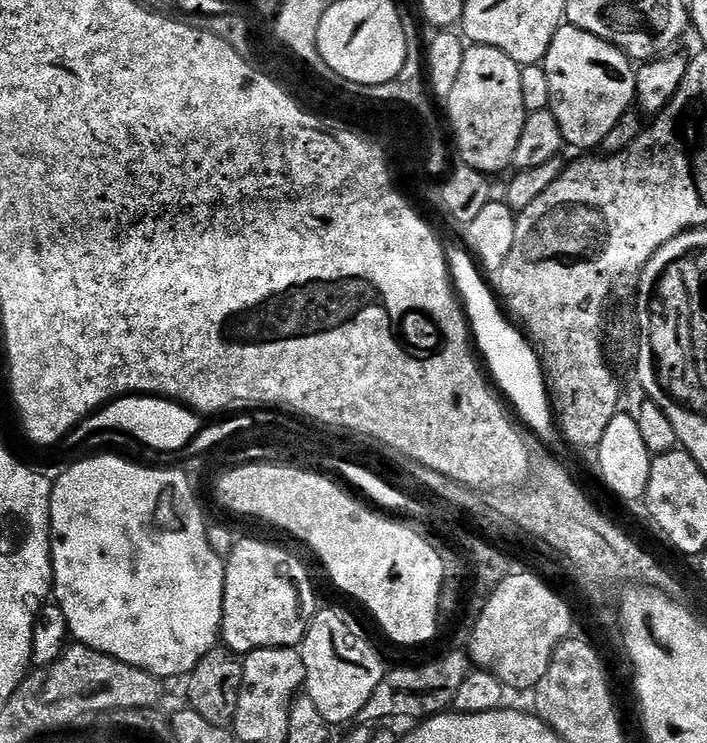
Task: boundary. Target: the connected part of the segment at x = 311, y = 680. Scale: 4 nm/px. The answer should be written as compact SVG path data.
M321 607L313 616L298 651L304 663L306 695L318 706L322 718L330 726L351 725L355 721L352 719L363 713L366 702L370 702L370 694L378 690L378 682L382 682L386 671L383 658L368 641L363 626L340 608Z

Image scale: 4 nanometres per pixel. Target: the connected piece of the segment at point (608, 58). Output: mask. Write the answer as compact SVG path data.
M565 22L558 34L554 34L554 42L550 42L543 65L550 82L548 107L554 118L558 118L565 145L569 149L599 149L606 134L618 126L618 118L633 107L636 98L633 61L621 48Z

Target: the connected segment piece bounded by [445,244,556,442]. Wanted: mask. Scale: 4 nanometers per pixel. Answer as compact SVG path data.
M445 247L445 256L448 260L449 275L457 295L461 299L465 315L469 320L470 332L479 355L488 364L487 371L491 379L498 382L497 389L511 404L531 429L530 432L541 441L548 442L556 434L554 412L551 407L550 392L540 360L536 356L528 338L517 330L502 316L498 300L493 289L484 284L485 277L481 274L473 257L463 248Z

